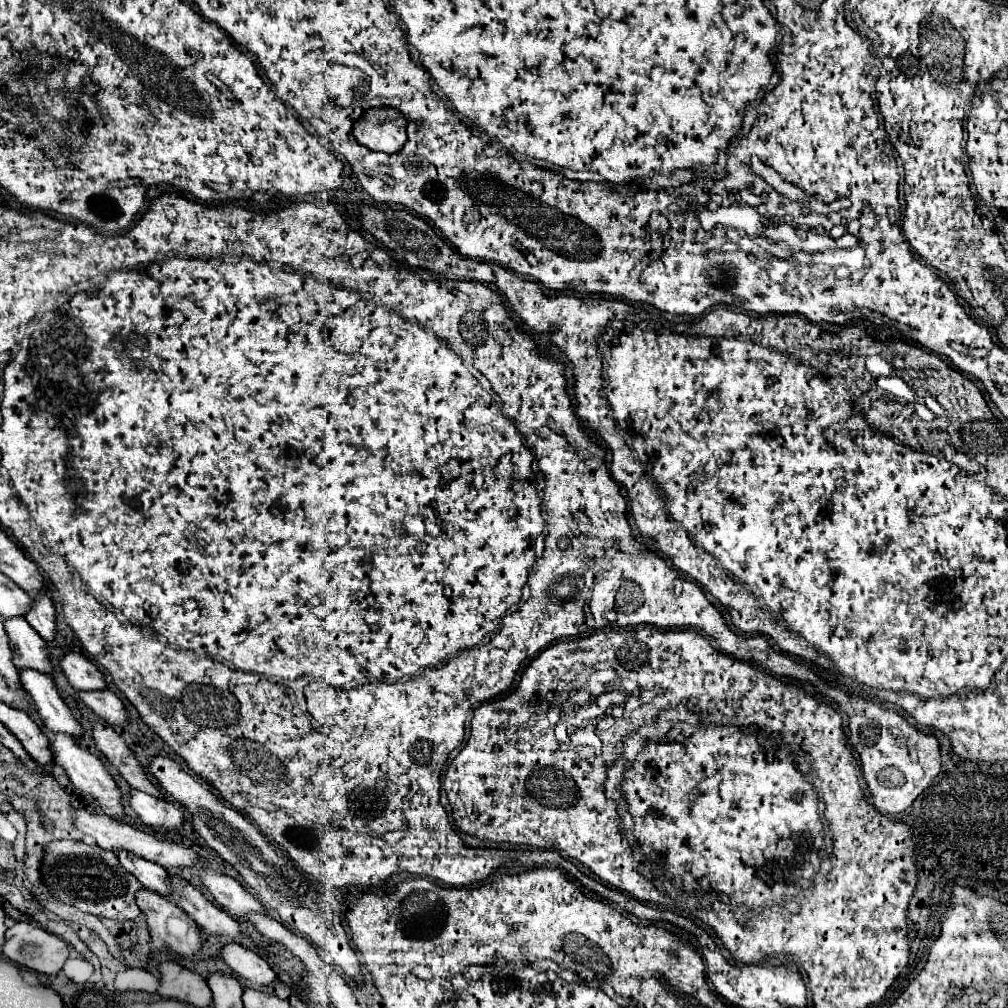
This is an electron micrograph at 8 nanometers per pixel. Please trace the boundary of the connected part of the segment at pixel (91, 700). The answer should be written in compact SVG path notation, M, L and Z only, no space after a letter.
M89 690L89 692L77 692L79 700L89 706L99 718L103 718L109 724L125 724L127 712L123 708L123 702L111 692L111 690Z

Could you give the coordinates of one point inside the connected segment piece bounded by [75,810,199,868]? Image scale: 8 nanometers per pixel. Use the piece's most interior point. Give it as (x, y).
(111, 835)

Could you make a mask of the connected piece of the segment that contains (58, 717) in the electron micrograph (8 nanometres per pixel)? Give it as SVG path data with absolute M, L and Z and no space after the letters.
M23 668L19 672L21 672L21 684L33 698L47 728L55 732L65 732L71 736L81 736L83 728L73 718L69 706L59 698L53 686L53 678L39 670L31 670L31 668Z

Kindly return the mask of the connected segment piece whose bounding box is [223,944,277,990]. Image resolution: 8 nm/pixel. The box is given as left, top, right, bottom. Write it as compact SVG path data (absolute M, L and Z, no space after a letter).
M227 944L223 948L223 960L237 976L241 976L245 980L251 978L251 984L255 988L265 990L277 980L275 972L263 958L259 958L253 950L243 948L239 944Z

